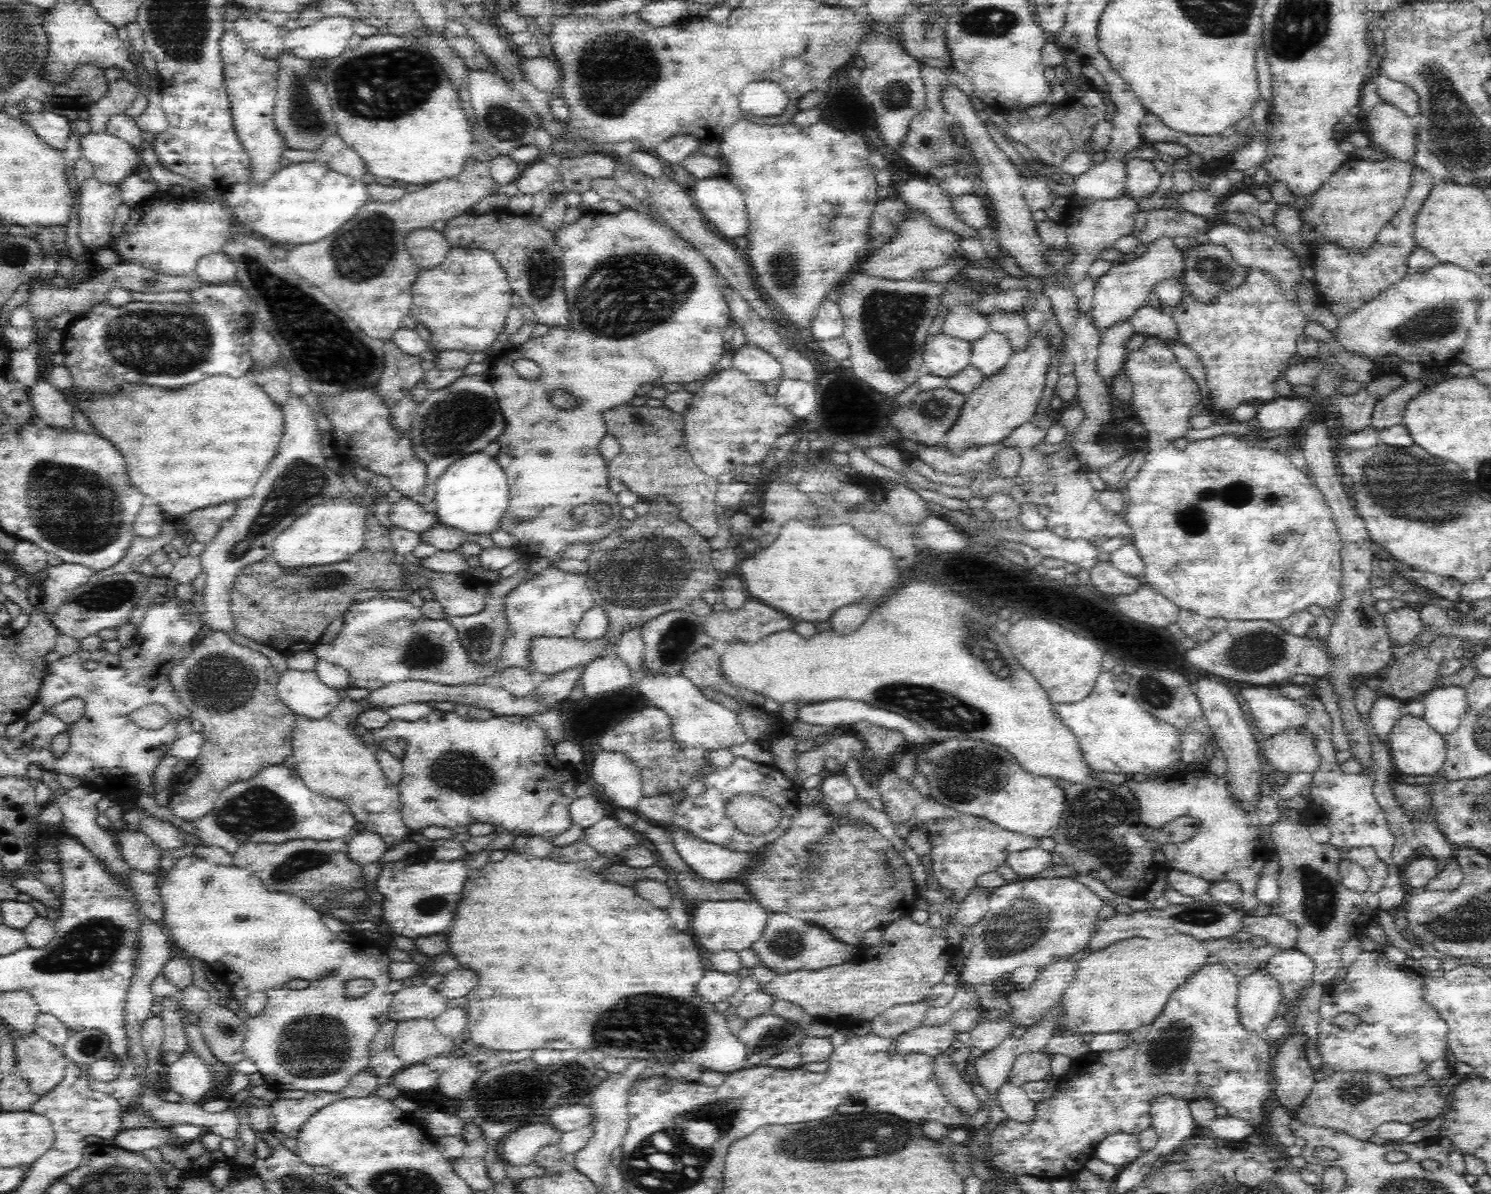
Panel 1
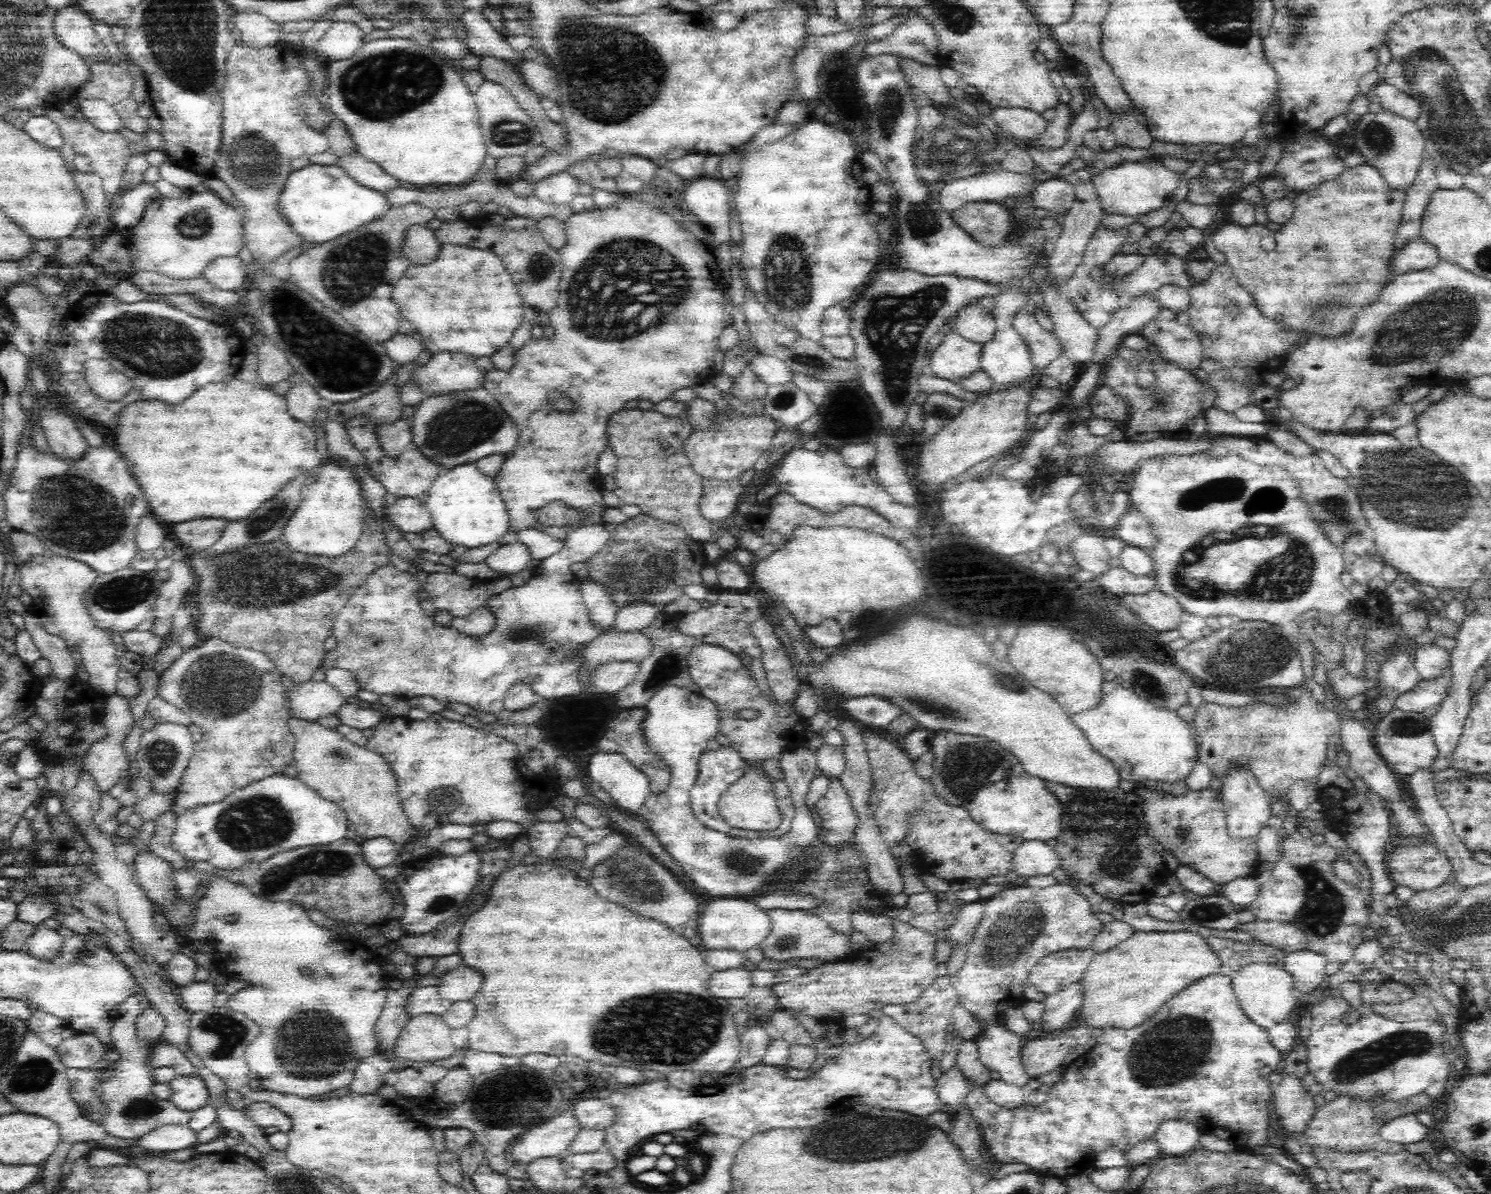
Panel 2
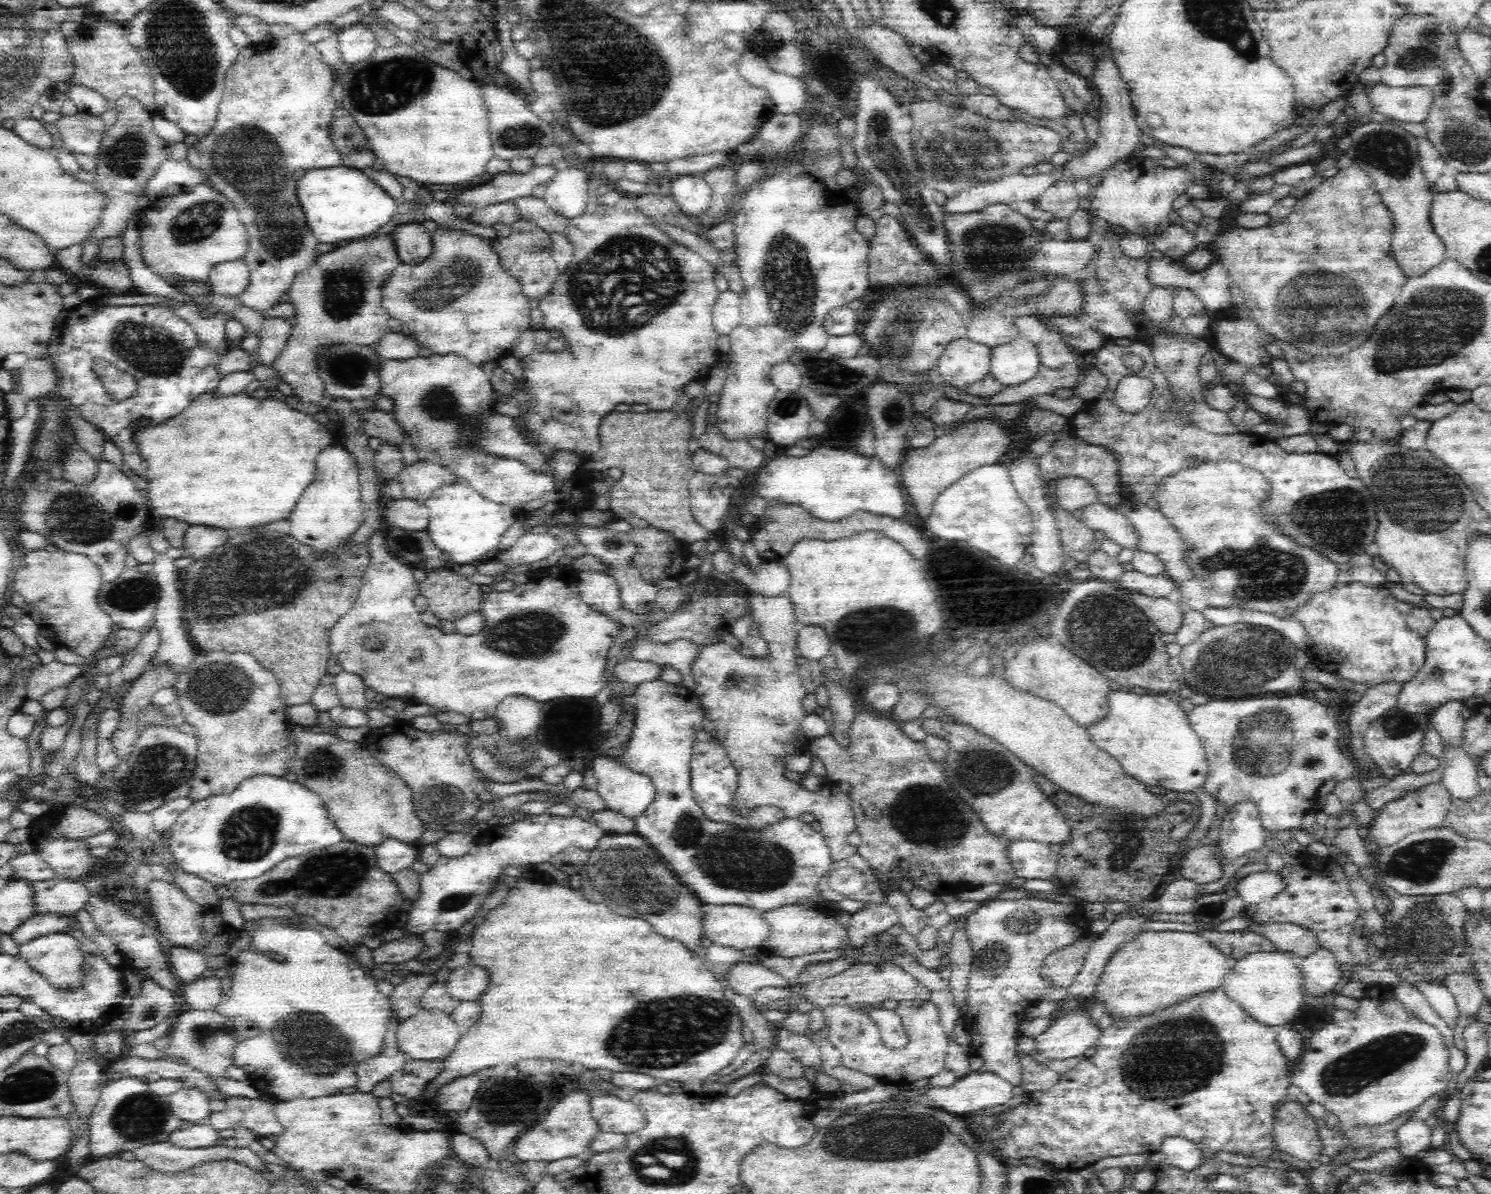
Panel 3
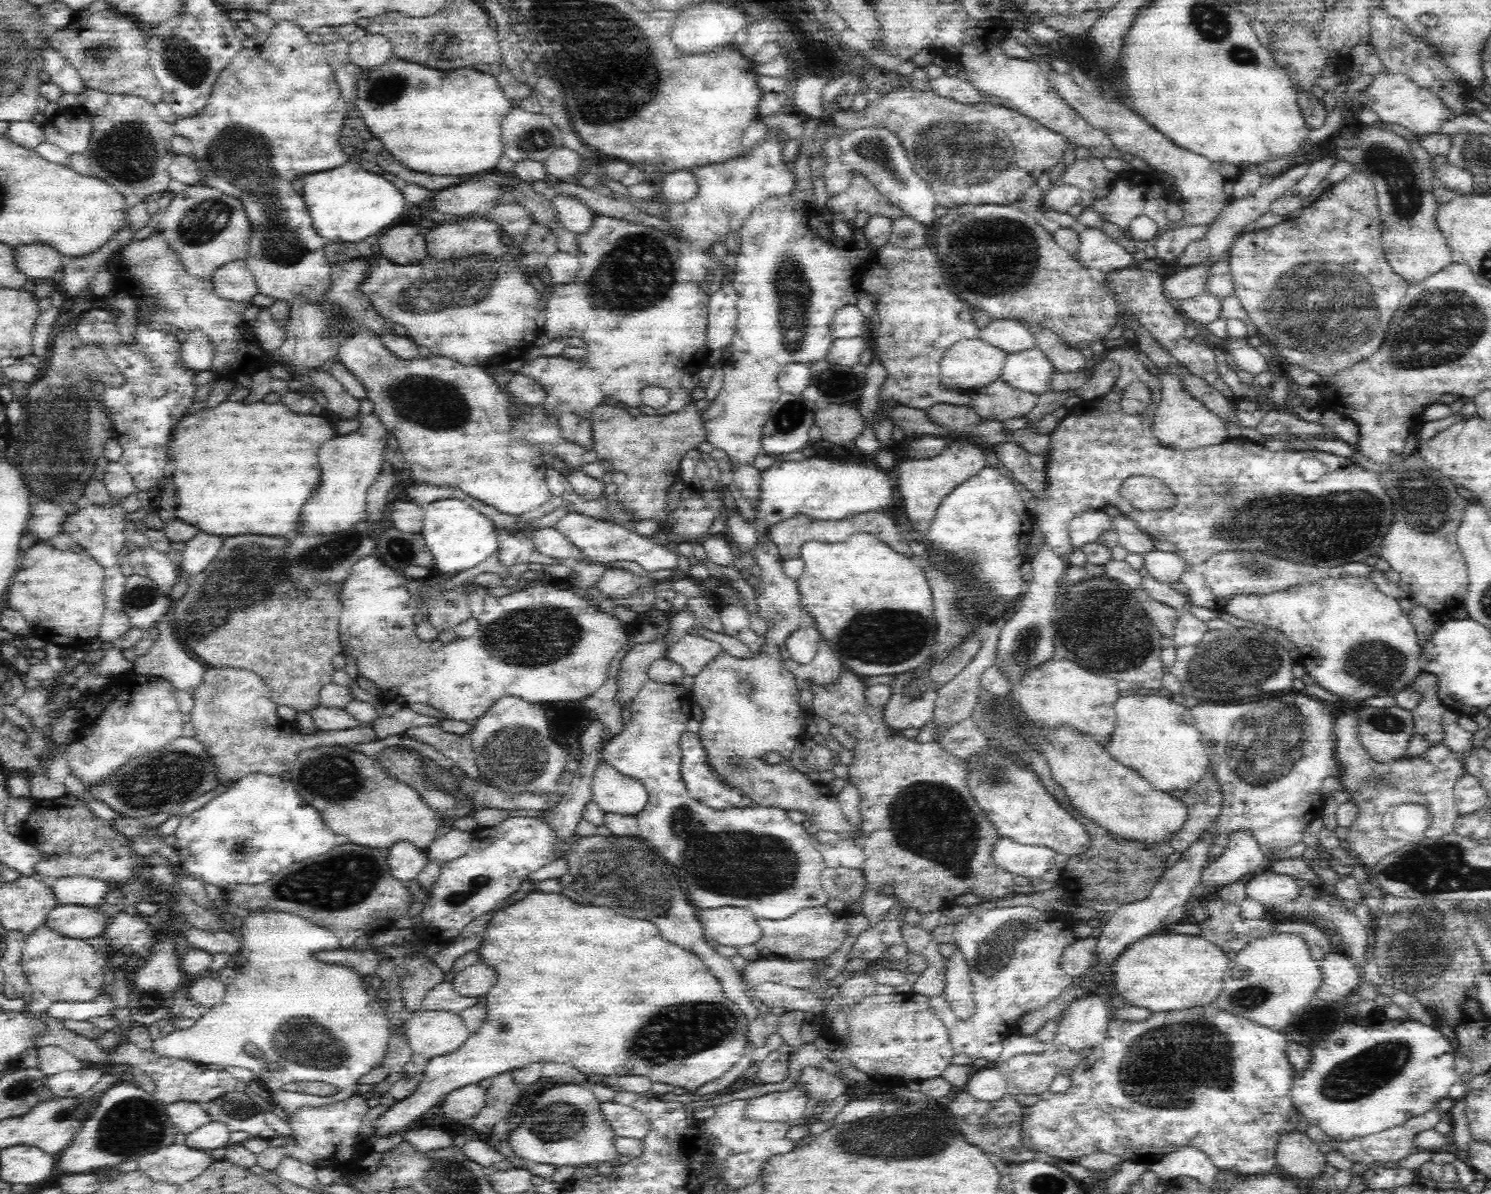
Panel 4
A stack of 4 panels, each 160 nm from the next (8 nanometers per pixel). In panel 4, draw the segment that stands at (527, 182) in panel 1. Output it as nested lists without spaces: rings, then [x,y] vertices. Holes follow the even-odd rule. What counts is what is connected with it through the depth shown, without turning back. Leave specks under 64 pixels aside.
[[[556,195],[551,198],[551,203],[556,209],[560,224],[568,233],[578,237],[590,232],[596,216],[576,197]]]

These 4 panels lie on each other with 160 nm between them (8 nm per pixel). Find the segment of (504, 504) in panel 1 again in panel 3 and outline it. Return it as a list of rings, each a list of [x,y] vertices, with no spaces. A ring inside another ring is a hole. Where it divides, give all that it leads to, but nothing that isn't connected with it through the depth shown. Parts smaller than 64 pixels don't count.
[[[457,479],[455,483],[436,490],[424,505],[429,514],[426,531],[432,543],[445,554],[447,566],[458,569],[462,565],[486,562],[496,555],[502,535],[520,516],[506,506],[480,497],[468,482]]]

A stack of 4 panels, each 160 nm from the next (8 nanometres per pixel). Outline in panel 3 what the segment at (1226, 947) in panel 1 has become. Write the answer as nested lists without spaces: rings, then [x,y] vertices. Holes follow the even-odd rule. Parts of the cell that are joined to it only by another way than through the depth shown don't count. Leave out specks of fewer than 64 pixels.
[[[1248,926],[1240,932],[1215,932],[1202,930],[1200,935],[1227,958],[1240,958],[1259,951],[1274,951],[1275,947],[1266,937],[1250,931]]]

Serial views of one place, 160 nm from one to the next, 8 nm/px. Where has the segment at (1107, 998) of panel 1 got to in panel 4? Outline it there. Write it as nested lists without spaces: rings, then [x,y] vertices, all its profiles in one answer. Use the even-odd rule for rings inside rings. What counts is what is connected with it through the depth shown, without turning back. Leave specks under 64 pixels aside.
[[[1157,932],[1132,944],[1114,961],[1114,993],[1156,1013],[1208,1006],[1222,991],[1229,962],[1226,952],[1200,936]]]

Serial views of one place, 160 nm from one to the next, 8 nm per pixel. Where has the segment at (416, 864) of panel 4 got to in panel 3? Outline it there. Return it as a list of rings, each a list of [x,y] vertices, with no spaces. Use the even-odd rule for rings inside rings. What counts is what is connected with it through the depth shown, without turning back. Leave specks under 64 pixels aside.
[[[388,839],[376,848],[378,866],[389,875],[410,870],[419,860],[420,846]]]

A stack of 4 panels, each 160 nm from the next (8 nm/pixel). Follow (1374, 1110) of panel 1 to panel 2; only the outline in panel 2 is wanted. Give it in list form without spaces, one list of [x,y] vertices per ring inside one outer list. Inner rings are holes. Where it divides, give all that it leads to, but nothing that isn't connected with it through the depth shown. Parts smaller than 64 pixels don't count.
[[[1344,1095],[1318,1107],[1313,1114],[1308,1130],[1299,1138],[1301,1144],[1322,1147],[1340,1153],[1363,1153],[1382,1150],[1383,1138],[1379,1135],[1380,1125],[1376,1123],[1374,1108],[1368,1101],[1350,1101]]]

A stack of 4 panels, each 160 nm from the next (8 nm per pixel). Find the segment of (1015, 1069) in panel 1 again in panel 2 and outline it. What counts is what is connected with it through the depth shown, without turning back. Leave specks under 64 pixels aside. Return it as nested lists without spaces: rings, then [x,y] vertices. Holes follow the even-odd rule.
[[[1064,1029],[1059,1032],[1032,1034],[1025,1039],[1021,1051],[1026,1072],[1034,1079],[1052,1072],[1073,1054],[1077,1044],[1077,1040],[1072,1035],[1067,1035]]]

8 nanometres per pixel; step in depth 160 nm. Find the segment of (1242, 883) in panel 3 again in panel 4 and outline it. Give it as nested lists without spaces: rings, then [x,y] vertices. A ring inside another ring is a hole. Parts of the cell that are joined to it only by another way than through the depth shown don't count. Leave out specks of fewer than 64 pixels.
[[[1266,869],[1259,875],[1247,879],[1246,894],[1248,898],[1265,905],[1269,910],[1296,902],[1301,896],[1297,880],[1284,874],[1276,874]]]

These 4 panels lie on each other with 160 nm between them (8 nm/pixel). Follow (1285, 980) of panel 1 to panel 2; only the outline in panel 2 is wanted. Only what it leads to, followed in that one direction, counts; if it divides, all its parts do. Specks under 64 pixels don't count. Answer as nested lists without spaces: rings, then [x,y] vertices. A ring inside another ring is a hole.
[[[1306,950],[1286,954],[1283,966],[1284,971],[1294,977],[1294,989],[1297,994],[1307,994],[1326,984],[1327,963],[1328,959],[1324,955]]]

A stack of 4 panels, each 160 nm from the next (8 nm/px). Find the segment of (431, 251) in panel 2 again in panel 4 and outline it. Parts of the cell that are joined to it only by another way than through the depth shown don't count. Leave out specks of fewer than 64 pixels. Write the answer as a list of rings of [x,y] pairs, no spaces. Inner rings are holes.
[[[404,222],[379,236],[380,256],[398,265],[417,265],[426,256],[426,244],[419,229]]]

